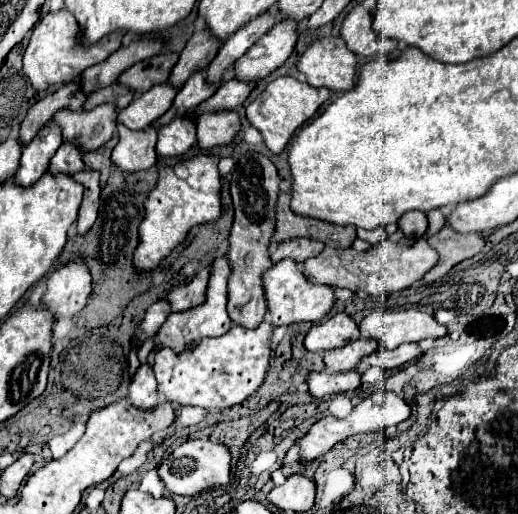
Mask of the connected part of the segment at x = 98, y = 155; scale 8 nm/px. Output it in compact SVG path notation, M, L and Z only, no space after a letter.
M114 136L110 142L106 142L100 150L94 150L94 152L86 152L82 156L84 164L88 170L96 170L100 172L100 186L104 186L104 182L108 182L108 176L110 176L110 170L112 170L112 162L110 162L110 152L114 150L118 142L118 136Z

